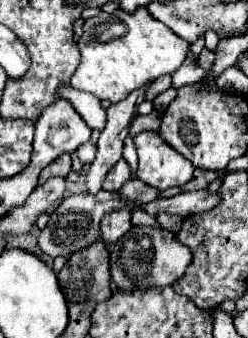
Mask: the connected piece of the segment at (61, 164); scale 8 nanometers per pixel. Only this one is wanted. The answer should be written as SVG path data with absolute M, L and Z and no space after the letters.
M65 153L65 155L57 157L57 161L51 161L51 163L41 171L41 175L39 175L39 185L43 185L43 183L45 183L49 177L53 177L53 175L65 177L65 175L69 173L69 169L71 169L71 157Z

